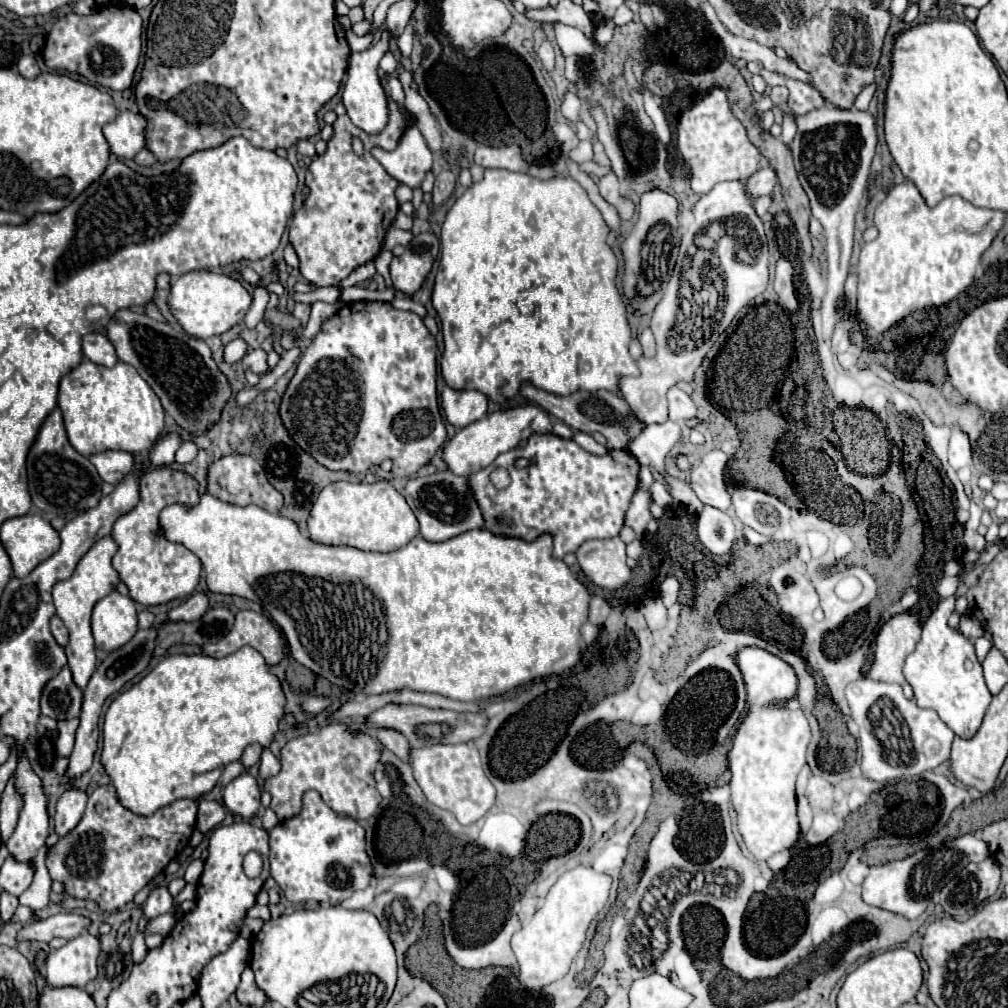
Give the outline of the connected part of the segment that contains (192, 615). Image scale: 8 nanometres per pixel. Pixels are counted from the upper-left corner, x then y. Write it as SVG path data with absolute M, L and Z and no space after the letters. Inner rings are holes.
M195 592L189 596L181 606L169 612L171 620L197 620L197 616L203 616L209 606L209 596L203 592Z

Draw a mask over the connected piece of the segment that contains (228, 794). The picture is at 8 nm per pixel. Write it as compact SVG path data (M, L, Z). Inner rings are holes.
M243 772L223 788L223 802L233 816L251 820L261 808L259 794L257 780L249 772Z

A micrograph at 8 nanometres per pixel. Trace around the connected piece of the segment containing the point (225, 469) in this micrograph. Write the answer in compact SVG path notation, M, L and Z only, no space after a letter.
M233 454L233 456L223 456L217 462L213 462L209 466L209 486L207 486L207 492L217 496L223 502L229 502L229 504L235 504L235 506L257 504L263 510L275 512L275 514L283 508L283 496L267 482L265 470L251 456Z

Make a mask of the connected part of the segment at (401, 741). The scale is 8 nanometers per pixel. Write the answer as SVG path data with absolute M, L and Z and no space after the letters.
M379 728L375 732L377 740L391 752L395 752L399 758L409 760L409 742L405 740L405 736L393 728Z

